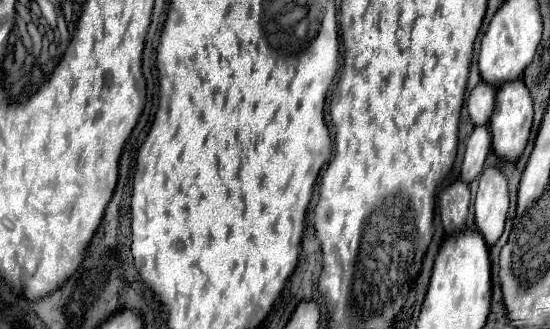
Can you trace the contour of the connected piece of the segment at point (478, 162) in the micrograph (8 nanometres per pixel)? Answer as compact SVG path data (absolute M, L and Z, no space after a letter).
M488 125L474 127L472 135L466 141L466 153L464 153L464 163L462 163L462 171L460 171L460 177L464 183L470 183L482 171L488 151L490 151Z

